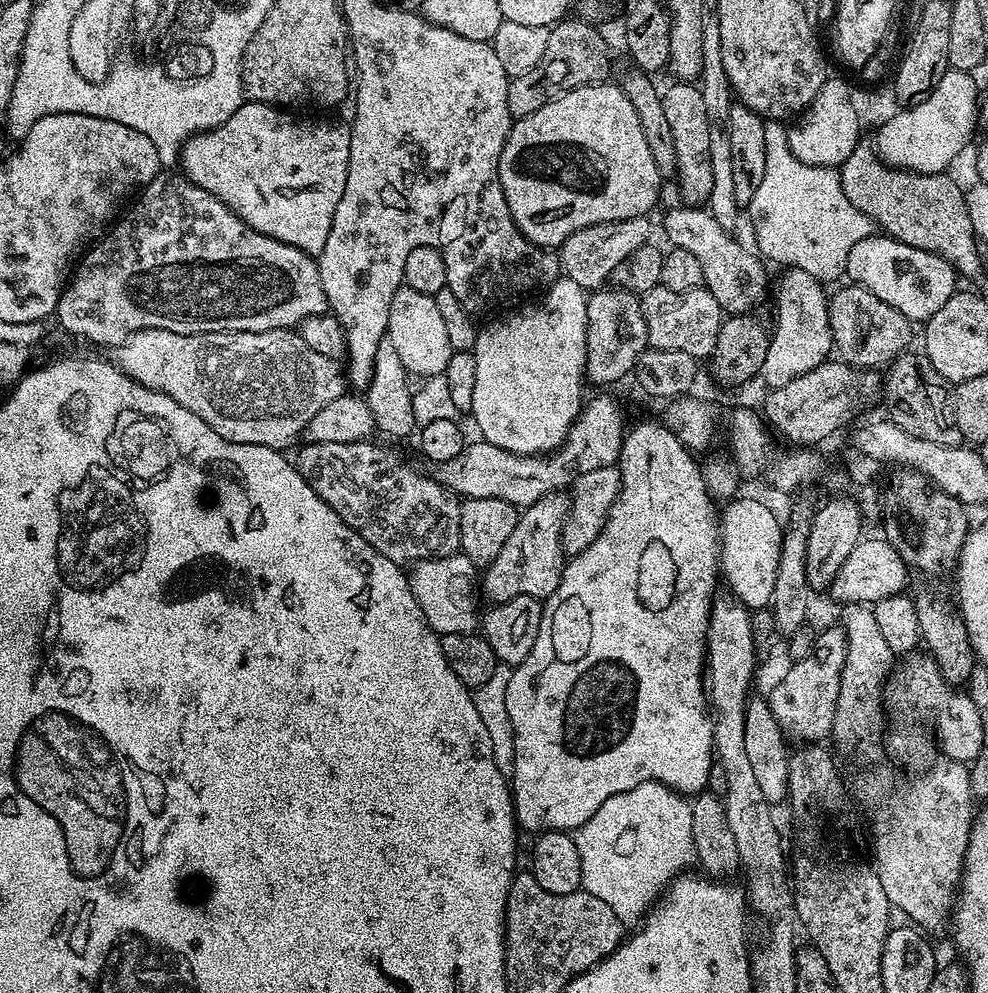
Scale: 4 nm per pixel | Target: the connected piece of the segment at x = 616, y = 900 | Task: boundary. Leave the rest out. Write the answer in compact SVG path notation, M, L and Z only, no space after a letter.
M648 780L645 784L634 786L634 790L606 798L606 802L602 802L602 806L598 806L598 810L594 810L594 814L590 814L590 818L575 829L574 839L578 846L578 858L582 862L583 891L606 902L619 920L639 921L657 903L668 885L687 869L684 867L693 863L692 805L667 784Z

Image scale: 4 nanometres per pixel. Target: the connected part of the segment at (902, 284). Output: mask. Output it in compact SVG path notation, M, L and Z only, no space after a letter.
M873 234L862 238L862 242L857 242L854 250L850 250L846 276L847 279L852 279L849 281L855 282L859 287L870 290L874 298L882 298L886 306L894 306L898 314L902 314L907 320L913 322L927 322L934 314L938 314L938 310L942 310L942 306L946 306L948 299L958 290L958 284L956 284L958 273L948 260L943 260L933 252L903 244L887 234Z

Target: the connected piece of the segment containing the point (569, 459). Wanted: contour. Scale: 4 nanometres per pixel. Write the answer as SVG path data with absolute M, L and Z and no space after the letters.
M596 396L581 407L580 415L572 424L568 437L555 452L538 456L519 456L502 450L488 440L477 439L477 444L465 443L464 448L450 462L442 462L431 469L432 479L461 498L502 498L517 509L529 508L538 498L551 492L567 489L582 474L590 470L613 467L619 461L624 445L626 423L620 404L612 396Z

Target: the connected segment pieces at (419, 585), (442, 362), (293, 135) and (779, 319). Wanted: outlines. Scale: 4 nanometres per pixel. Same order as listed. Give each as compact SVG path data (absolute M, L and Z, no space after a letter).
M457 554L455 556L432 556L428 560L418 560L411 565L408 581L426 622L430 622L430 626L440 636L477 631L478 568L470 562L470 558Z
M401 286L390 302L387 337L401 358L406 372L413 377L442 376L453 354L436 297L418 294L418 290L407 286Z
M246 102L217 128L191 136L180 149L178 164L184 167L181 168L183 175L190 182L214 194L214 198L221 200L232 213L242 218L242 222L316 258L326 246L326 238L330 238L334 210L338 210L342 190L346 190L351 133L347 123L331 124L324 120L319 124L316 120L295 120L292 114L271 104Z
M789 267L780 280L780 293L776 296L776 329L770 332L766 362L762 362L760 376L769 389L786 386L794 378L814 370L833 355L832 331L828 325L829 293L814 274Z

